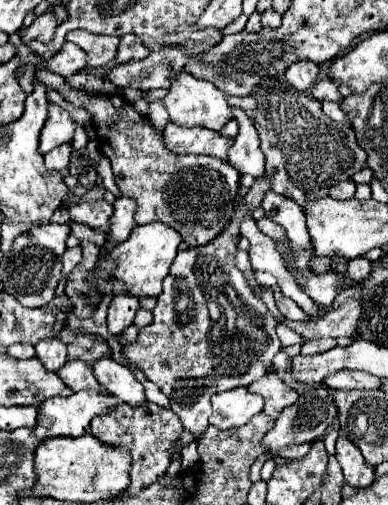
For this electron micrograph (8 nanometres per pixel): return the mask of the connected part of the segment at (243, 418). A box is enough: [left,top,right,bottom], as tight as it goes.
[209,388,263,430]

